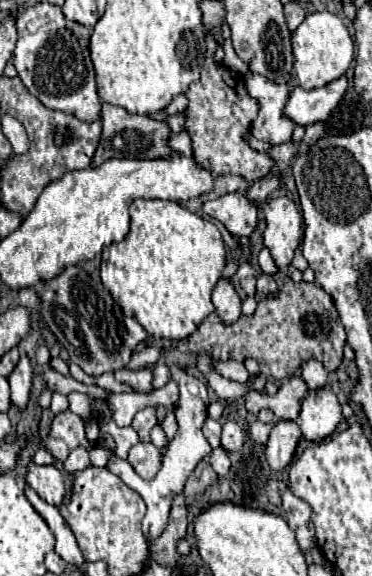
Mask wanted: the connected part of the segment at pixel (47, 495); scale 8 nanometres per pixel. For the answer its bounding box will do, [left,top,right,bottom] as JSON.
[25,462,65,506]

